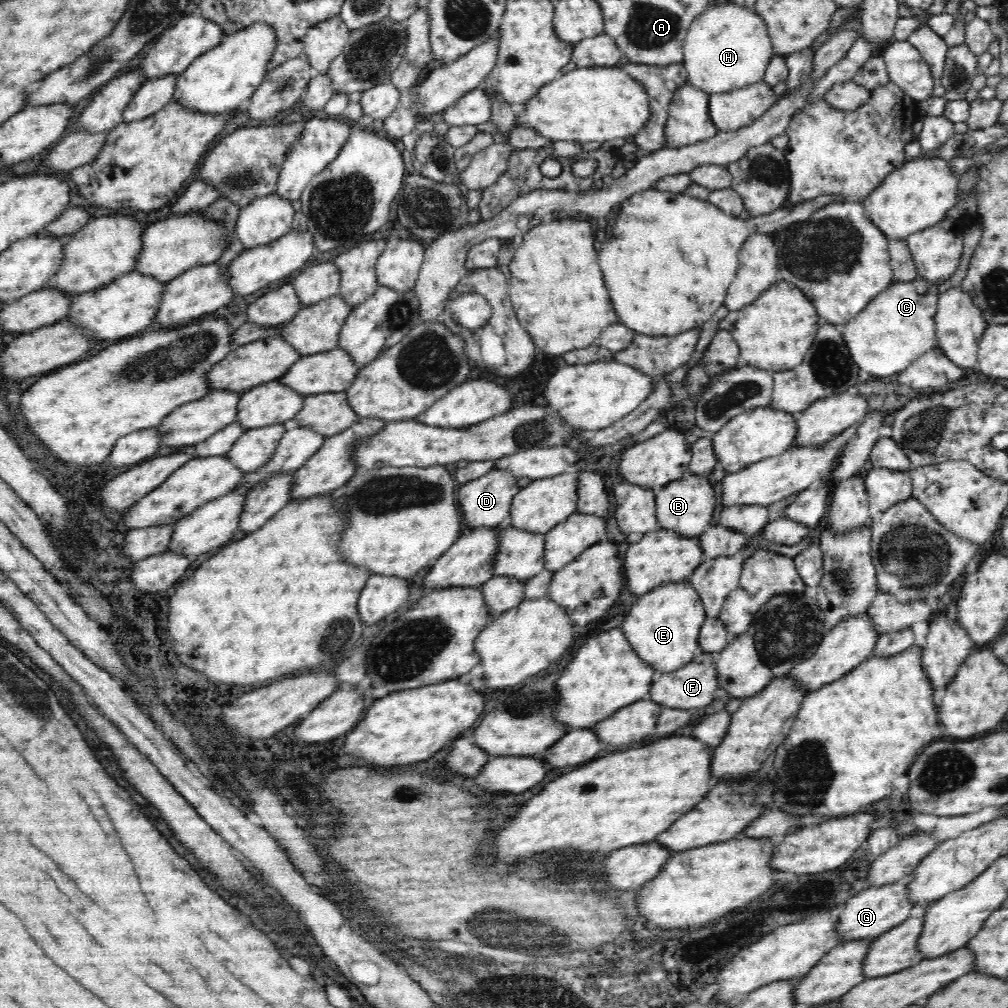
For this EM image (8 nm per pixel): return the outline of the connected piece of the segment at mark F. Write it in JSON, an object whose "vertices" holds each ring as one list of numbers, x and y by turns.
{"vertices":[[699,648,694,660,690,664,684,665,680,670,676,669,674,672,657,671,650,687,652,700,666,706,666,708,680,708,680,710,708,706,714,700,714,692,720,688,718,676,716,676,715,658,716,656,706,654]]}

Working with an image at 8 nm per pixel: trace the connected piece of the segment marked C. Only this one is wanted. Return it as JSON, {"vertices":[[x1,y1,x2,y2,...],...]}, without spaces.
{"vertices":[[919,275,910,282,894,281,844,325,842,336,850,348,852,361,874,376,893,376,908,368,910,360,936,348,934,320,938,301,937,284]]}

